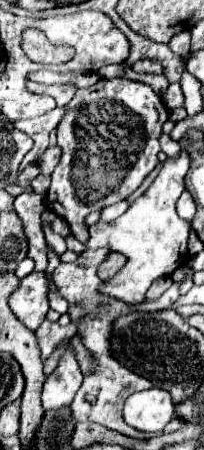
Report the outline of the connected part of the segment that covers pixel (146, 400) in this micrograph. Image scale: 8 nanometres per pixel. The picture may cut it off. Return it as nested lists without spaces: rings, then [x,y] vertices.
[[[159,387],[133,393],[123,407],[127,425],[151,433],[163,431],[163,427],[173,419],[173,413],[175,405],[171,401],[171,393]]]

